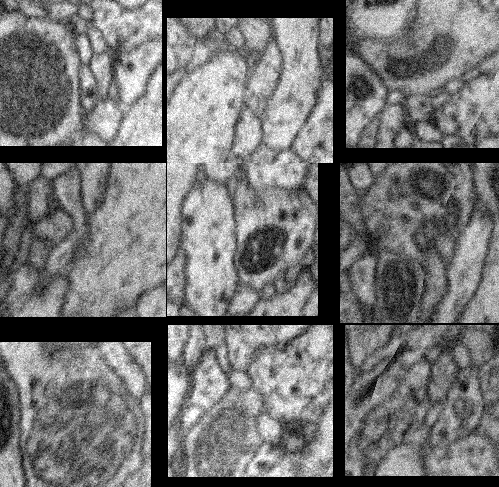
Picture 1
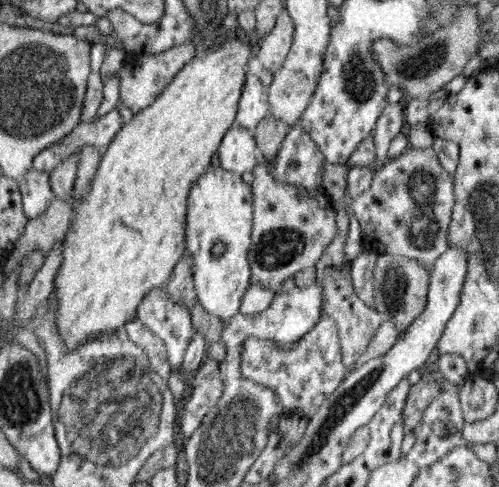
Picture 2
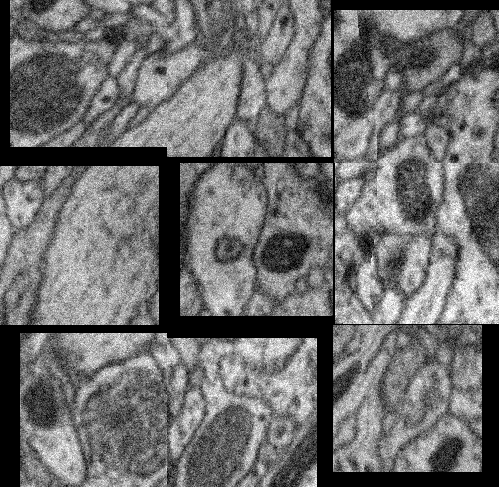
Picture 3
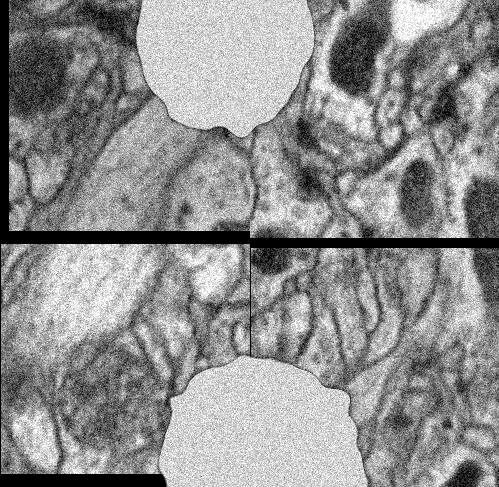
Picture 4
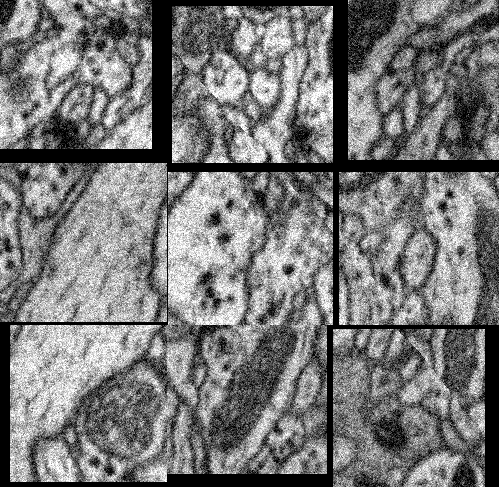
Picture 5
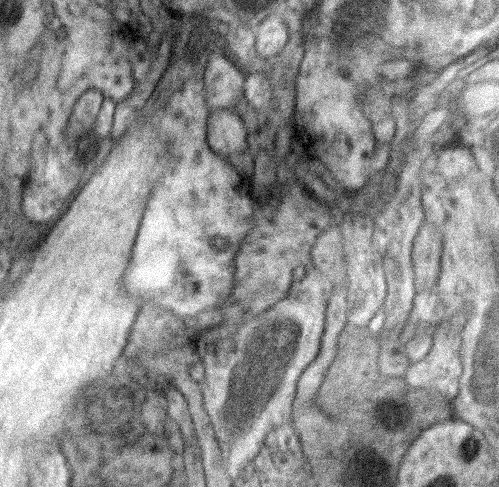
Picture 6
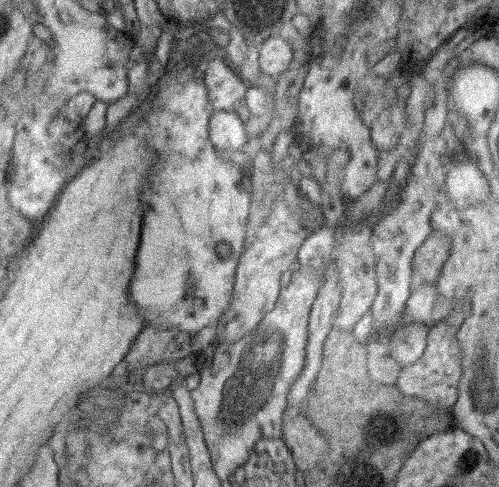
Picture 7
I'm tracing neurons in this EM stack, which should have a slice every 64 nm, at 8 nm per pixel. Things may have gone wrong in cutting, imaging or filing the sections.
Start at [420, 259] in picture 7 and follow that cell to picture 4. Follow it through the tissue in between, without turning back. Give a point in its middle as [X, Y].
[412, 280]

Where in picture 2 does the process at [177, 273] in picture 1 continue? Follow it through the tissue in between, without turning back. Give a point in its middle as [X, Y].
[181, 286]

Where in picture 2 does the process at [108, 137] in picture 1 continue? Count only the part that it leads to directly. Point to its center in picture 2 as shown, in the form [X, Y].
[100, 133]

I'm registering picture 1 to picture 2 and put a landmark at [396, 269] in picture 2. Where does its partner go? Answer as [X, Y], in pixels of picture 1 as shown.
[401, 270]

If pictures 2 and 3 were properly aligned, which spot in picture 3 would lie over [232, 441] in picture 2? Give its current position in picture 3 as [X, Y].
[224, 458]

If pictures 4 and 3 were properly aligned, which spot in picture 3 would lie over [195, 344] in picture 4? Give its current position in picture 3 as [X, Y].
[181, 377]

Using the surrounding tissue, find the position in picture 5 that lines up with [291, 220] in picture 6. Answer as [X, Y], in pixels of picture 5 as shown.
[297, 236]

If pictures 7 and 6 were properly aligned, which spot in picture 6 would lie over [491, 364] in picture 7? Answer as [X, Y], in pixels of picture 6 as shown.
[494, 361]

